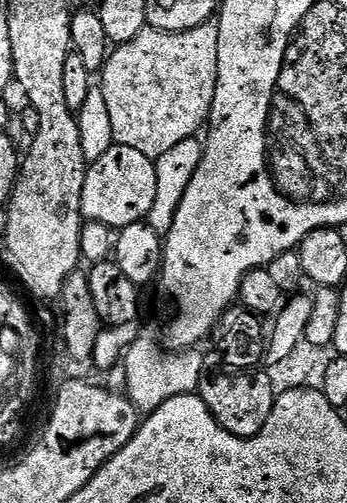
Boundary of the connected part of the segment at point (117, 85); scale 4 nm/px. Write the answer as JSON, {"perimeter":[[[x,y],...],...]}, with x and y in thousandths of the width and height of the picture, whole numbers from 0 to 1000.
{"perimeter":[[[620,42],[550,62],[470,64],[427,50],[389,78],[334,91],[285,149],[285,171],[308,207],[329,286],[386,294],[452,318],[522,280],[565,270],[602,239],[628,171],[631,58]]]}

